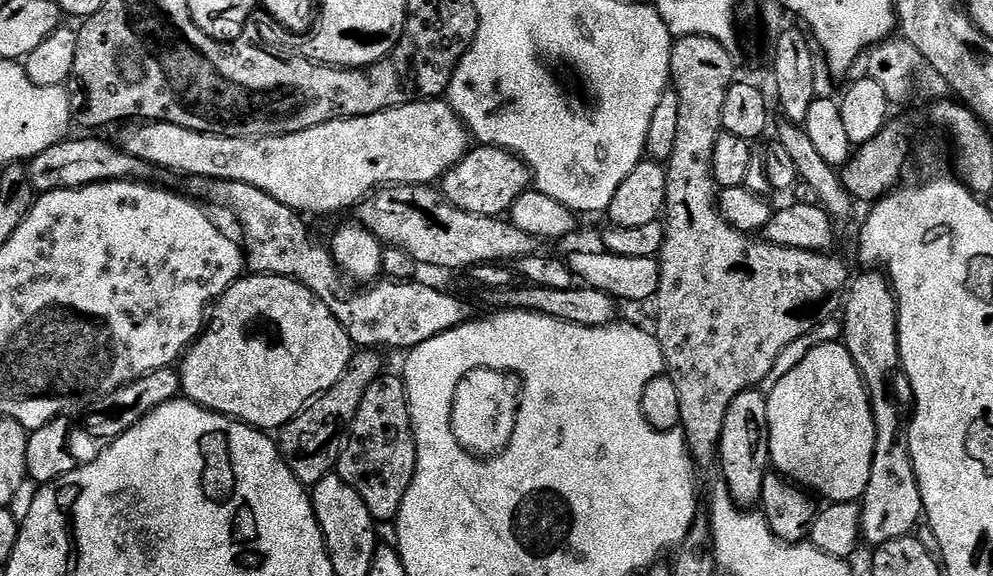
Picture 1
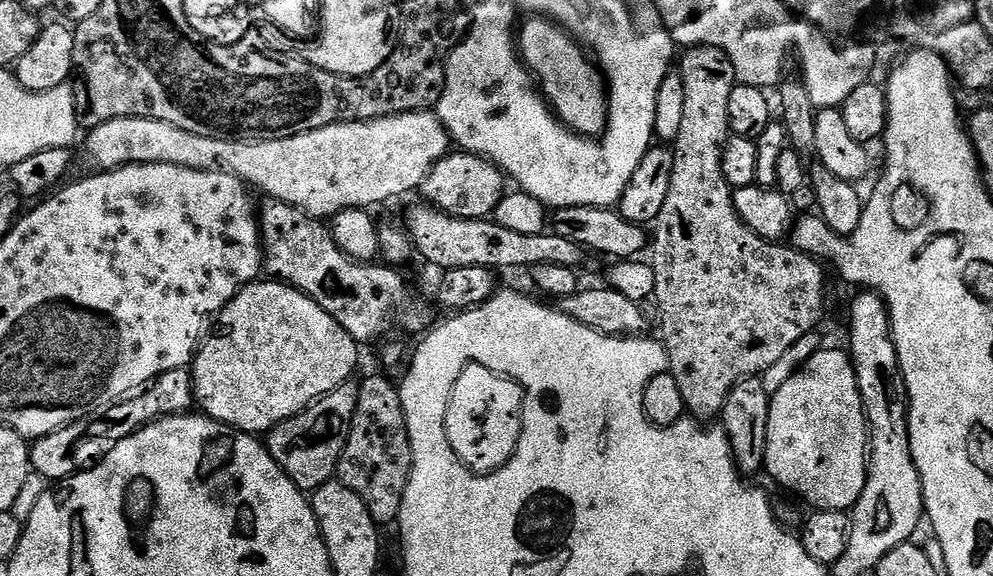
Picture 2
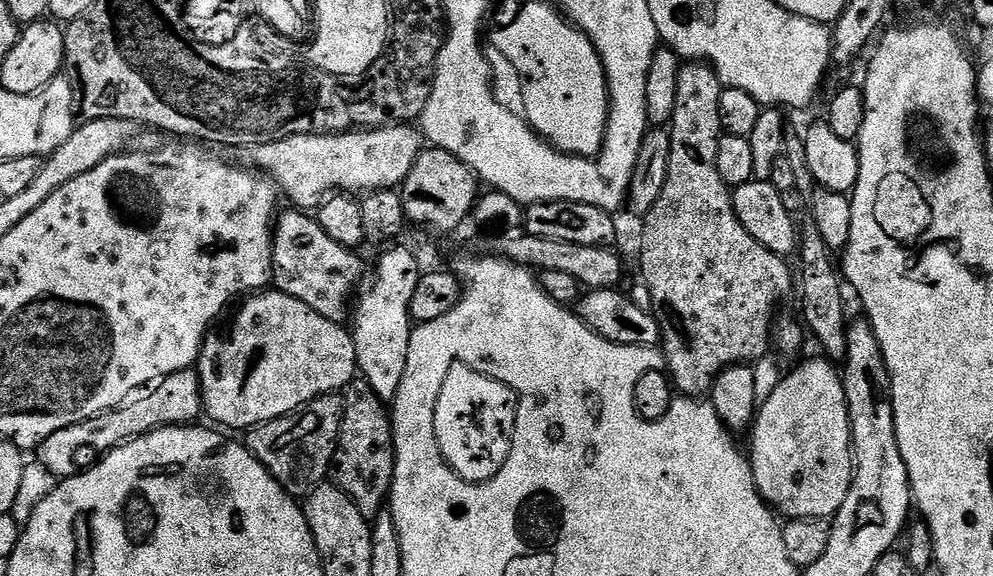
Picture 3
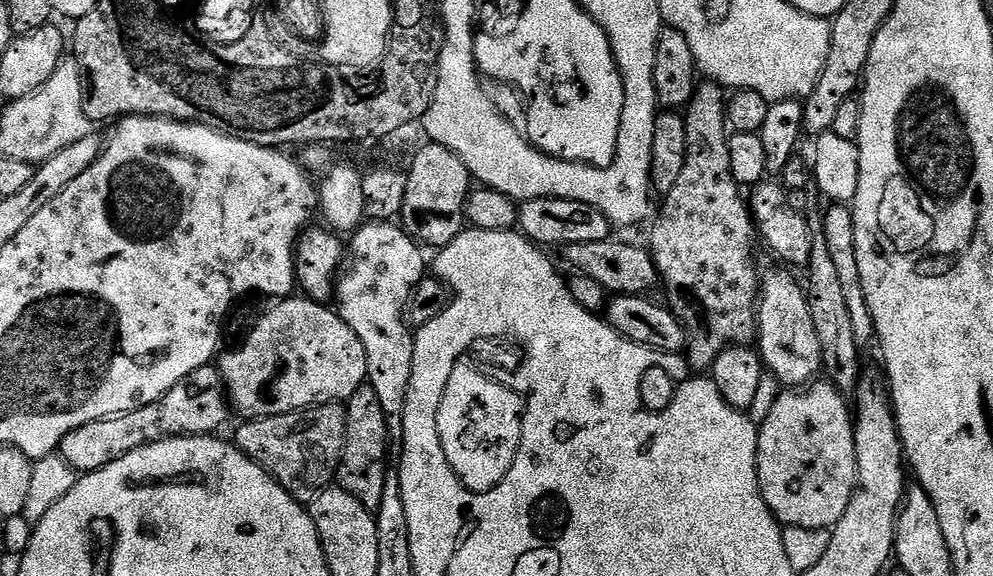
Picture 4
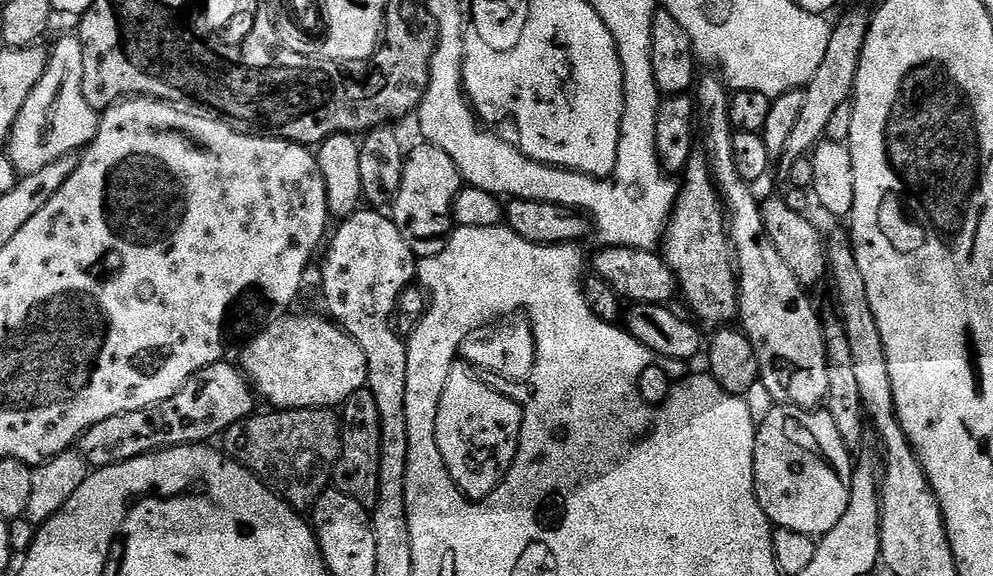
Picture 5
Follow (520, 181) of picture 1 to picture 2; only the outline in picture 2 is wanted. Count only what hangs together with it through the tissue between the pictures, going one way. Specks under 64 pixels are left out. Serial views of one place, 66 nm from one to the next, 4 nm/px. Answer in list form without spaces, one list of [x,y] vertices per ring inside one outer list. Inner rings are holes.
[[[463,150],[441,158],[430,170],[422,185],[423,199],[432,207],[463,220],[483,220],[495,213],[498,202],[506,195],[506,177],[495,164],[482,156]]]

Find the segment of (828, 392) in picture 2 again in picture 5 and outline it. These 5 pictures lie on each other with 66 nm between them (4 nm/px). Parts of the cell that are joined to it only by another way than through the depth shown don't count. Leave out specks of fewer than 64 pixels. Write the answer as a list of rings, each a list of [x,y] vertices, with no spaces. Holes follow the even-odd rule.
[[[772,406],[764,420],[762,416],[759,421],[754,446],[754,486],[766,518],[776,528],[794,530],[813,538],[834,530],[842,514],[846,514],[846,506],[850,506],[853,471],[853,453],[849,452],[846,442],[842,442],[842,434],[838,434],[838,426],[827,410]]]

